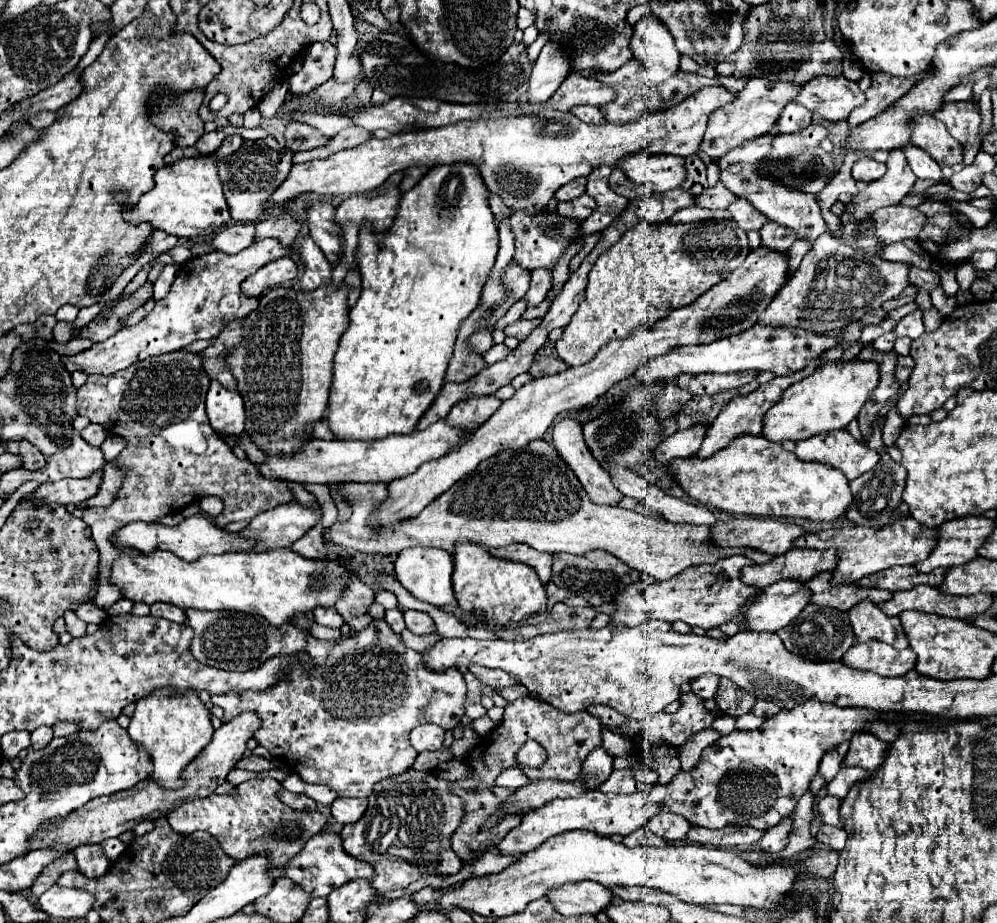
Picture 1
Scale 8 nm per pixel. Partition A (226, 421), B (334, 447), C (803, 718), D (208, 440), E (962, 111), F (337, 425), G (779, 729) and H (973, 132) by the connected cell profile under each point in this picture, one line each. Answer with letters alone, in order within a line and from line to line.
A
B
C G
D
E H
F

